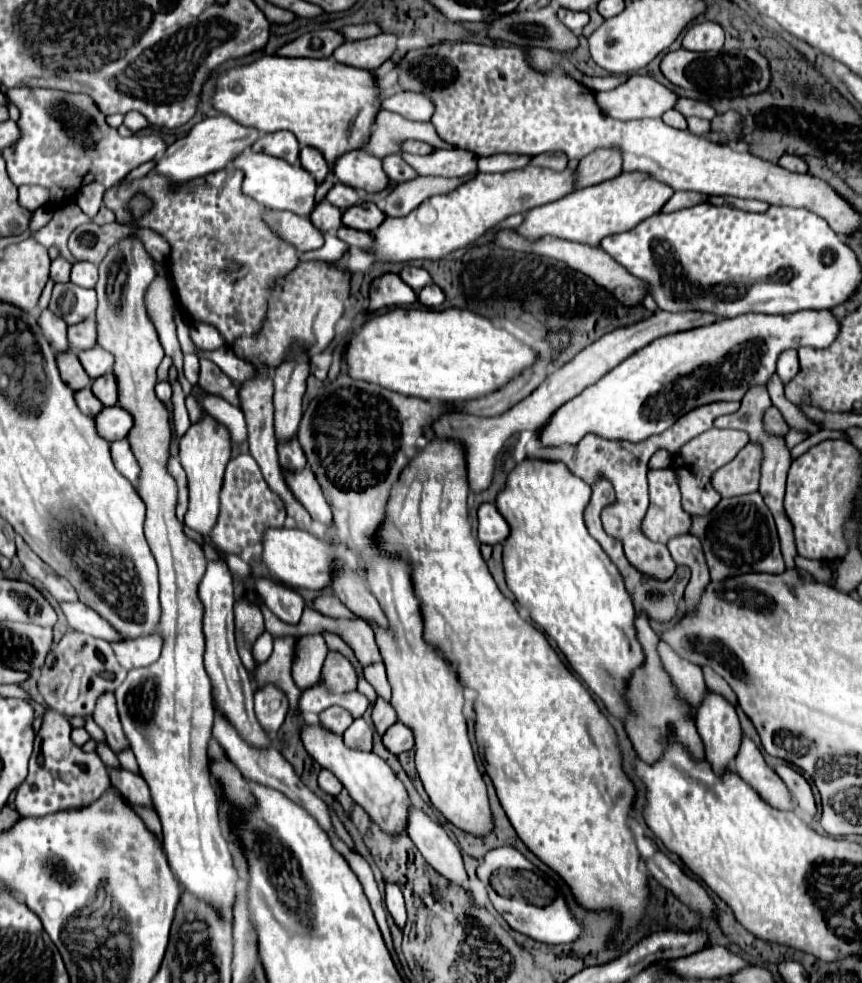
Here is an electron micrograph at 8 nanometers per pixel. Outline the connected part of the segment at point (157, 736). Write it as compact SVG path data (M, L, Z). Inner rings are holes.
M125 238L117 246L109 250L105 260L99 264L99 282L95 286L99 308L97 308L97 344L113 354L113 374L117 376L117 392L119 392L119 406L125 408L133 416L133 428L129 430L129 446L141 462L141 480L137 482L137 494L145 504L145 538L147 544L157 560L159 566L159 604L161 604L161 620L157 632L161 632L163 648L161 658L145 668L131 670L125 682L115 690L119 718L123 724L123 732L131 742L131 750L139 762L141 774L149 784L151 798L155 810L163 824L163 848L169 858L169 866L175 872L179 884L187 888L197 898L205 898L211 906L221 910L227 918L231 914L231 906L235 900L235 886L237 886L237 870L231 860L229 844L223 836L223 826L217 812L217 794L207 770L207 746L213 728L213 698L211 698L211 682L203 668L203 652L205 652L205 634L201 632L201 600L197 600L197 584L205 574L207 558L203 548L183 532L183 524L175 516L177 506L177 484L173 476L167 472L169 460L169 442L171 442L171 414L167 406L157 400L155 384L157 384L157 366L163 360L163 348L157 338L157 330L147 316L143 294L151 280L155 278L153 260L145 252L143 244L135 238Z

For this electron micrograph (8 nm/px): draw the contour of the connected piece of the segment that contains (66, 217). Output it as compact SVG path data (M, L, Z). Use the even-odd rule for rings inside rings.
M77 204L59 208L59 210L55 210L51 222L45 228L41 228L39 232L35 232L35 236L37 236L35 240L39 244L43 244L45 248L57 246L59 256L65 256L67 260L71 260L71 264L75 264L75 260L67 248L67 238L69 238L69 232L73 232L77 226L87 224L87 222L91 222L91 218L87 214L83 214Z

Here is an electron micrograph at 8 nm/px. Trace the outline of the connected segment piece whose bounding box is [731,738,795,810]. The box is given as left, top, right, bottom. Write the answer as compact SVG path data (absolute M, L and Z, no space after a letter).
M743 738L731 770L737 772L759 796L763 796L767 804L773 804L773 808L795 810L785 784L777 778L773 768L765 764L759 748L749 738Z

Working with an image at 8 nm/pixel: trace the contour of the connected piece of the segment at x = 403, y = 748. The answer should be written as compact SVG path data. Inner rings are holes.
M393 724L385 734L383 734L383 746L391 752L391 754L395 754L395 756L399 756L401 752L407 752L407 750L411 750L413 748L413 732L407 728L407 726L403 726L403 724Z

